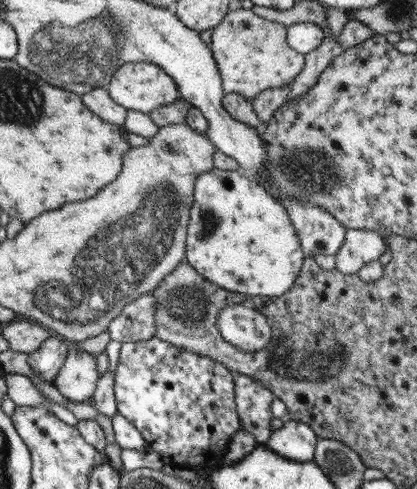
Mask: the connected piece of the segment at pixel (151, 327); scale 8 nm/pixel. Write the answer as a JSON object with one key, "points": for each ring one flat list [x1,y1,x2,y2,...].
{"points":[[143,292,137,300,126,304,117,316,108,322,107,334,121,344,141,342,155,334,155,303,153,292]]}

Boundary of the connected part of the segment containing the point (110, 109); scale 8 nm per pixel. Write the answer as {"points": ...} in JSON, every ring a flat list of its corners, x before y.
{"points":[[94,87,91,90,79,93,83,106,99,119,111,124,122,125,126,109,111,100,105,87]]}

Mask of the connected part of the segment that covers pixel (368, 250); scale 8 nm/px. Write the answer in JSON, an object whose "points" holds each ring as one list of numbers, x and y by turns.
{"points":[[346,229,343,242,334,254,334,268,341,274,355,274,361,266,383,254,383,237,373,230]]}

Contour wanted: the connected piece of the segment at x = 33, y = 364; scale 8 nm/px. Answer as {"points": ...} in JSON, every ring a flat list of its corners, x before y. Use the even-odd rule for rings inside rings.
{"points":[[52,335,44,340,37,350,27,355,27,364,42,382,51,384,63,364,67,351,68,344,58,336]]}

